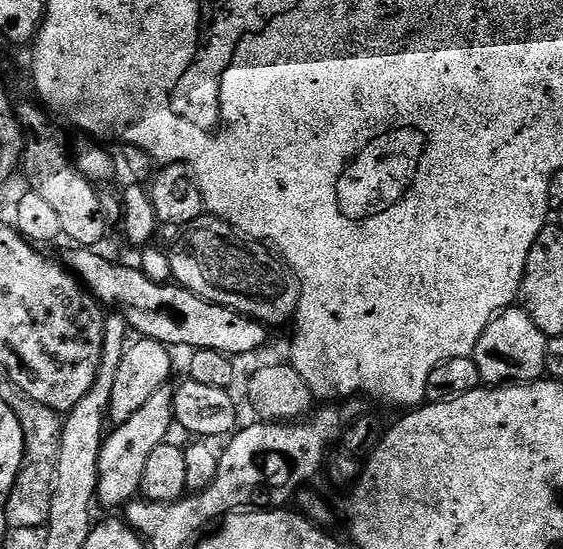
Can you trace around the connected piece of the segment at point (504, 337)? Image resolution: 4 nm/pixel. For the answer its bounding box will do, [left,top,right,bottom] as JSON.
[471,308,547,384]

